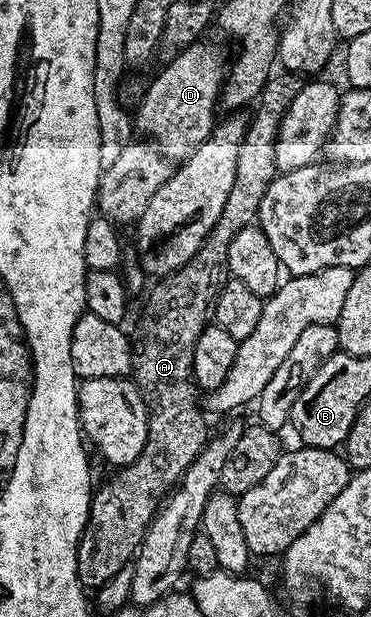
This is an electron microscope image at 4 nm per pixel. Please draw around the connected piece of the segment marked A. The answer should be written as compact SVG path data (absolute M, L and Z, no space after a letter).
M286 71L276 72L266 83L265 87L259 92L257 98L257 106L259 110L254 114L250 114L247 122L247 130L245 131L245 139L241 145L241 151L237 153L237 175L233 178L233 187L229 190L229 199L225 199L225 207L221 211L221 219L217 219L217 223L213 223L213 231L209 231L209 235L205 235L205 243L201 243L201 247L197 251L197 255L193 255L193 259L189 259L189 263L185 263L185 267L181 267L177 271L173 271L168 277L158 278L154 282L155 285L151 289L151 294L147 297L147 302L143 305L143 314L139 317L139 322L135 325L135 330L130 330L129 340L131 343L131 373L136 387L139 389L141 399L147 408L147 438L145 439L145 447L141 447L141 455L137 455L137 459L133 459L133 463L116 468L115 473L103 486L94 490L91 499L91 510L87 516L87 525L83 528L83 534L79 536L79 546L77 547L77 575L79 582L83 584L84 590L98 591L105 583L109 583L109 579L113 579L113 575L117 575L117 571L128 568L132 564L133 558L139 551L139 544L143 541L143 536L147 530L148 525L151 524L151 519L155 515L156 509L159 508L161 502L166 498L167 494L175 488L178 480L189 467L189 463L193 463L193 459L197 459L197 455L203 450L204 445L209 440L209 432L207 433L207 421L204 410L201 408L201 401L195 398L197 394L197 386L191 375L191 368L193 367L193 347L197 347L197 339L201 335L201 331L205 331L209 322L212 320L215 311L215 300L219 298L219 292L223 289L223 284L229 279L227 271L227 260L229 259L229 243L233 239L233 235L237 235L237 231L244 229L246 225L252 224L258 218L259 204L265 195L265 191L269 187L269 183L277 176L275 168L275 140L277 139L277 131L281 119L285 115L285 111L289 107L289 103L293 103L293 99L297 99L297 91L301 91L304 82L301 80L300 74L288 73Z

